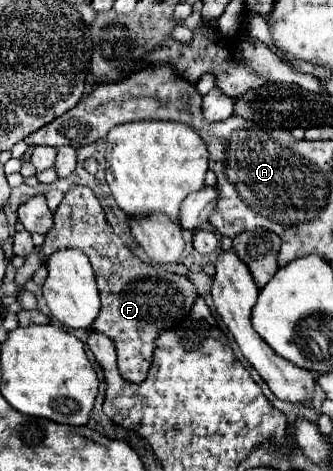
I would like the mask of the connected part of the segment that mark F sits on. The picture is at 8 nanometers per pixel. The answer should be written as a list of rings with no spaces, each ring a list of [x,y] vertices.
[[[73,185],[69,189],[53,219],[55,225],[45,235],[45,243],[41,247],[43,257],[67,247],[81,249],[89,257],[101,295],[101,309],[97,321],[93,321],[93,331],[109,335],[115,343],[121,377],[131,383],[143,381],[151,367],[155,337],[161,331],[171,329],[185,313],[191,311],[197,297],[195,285],[183,275],[163,267],[157,269],[155,265],[137,259],[113,233],[93,191],[83,185]]]

